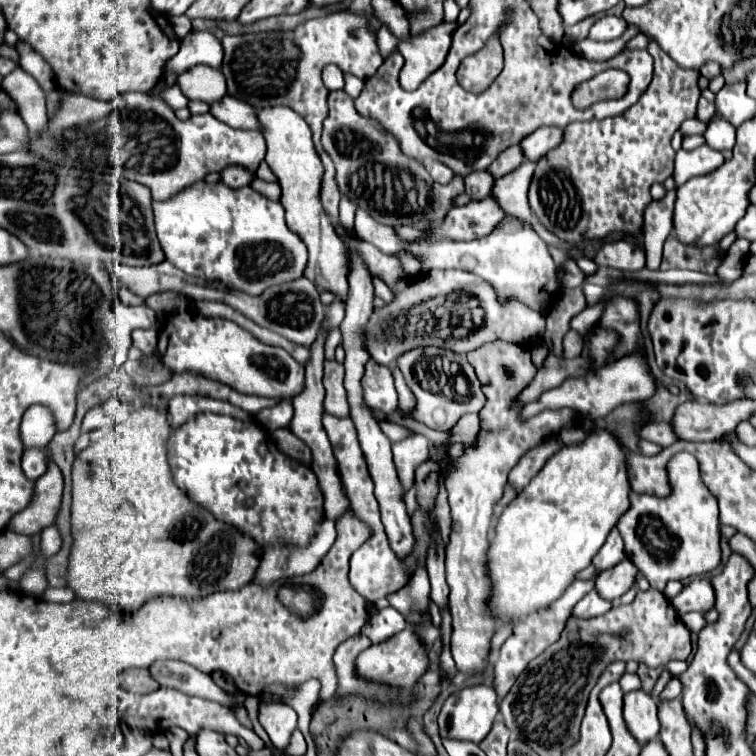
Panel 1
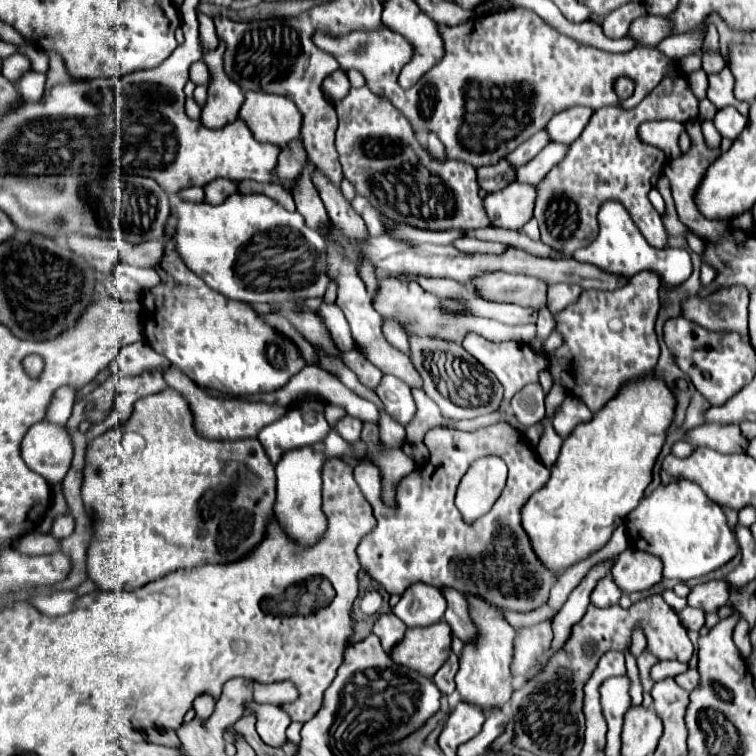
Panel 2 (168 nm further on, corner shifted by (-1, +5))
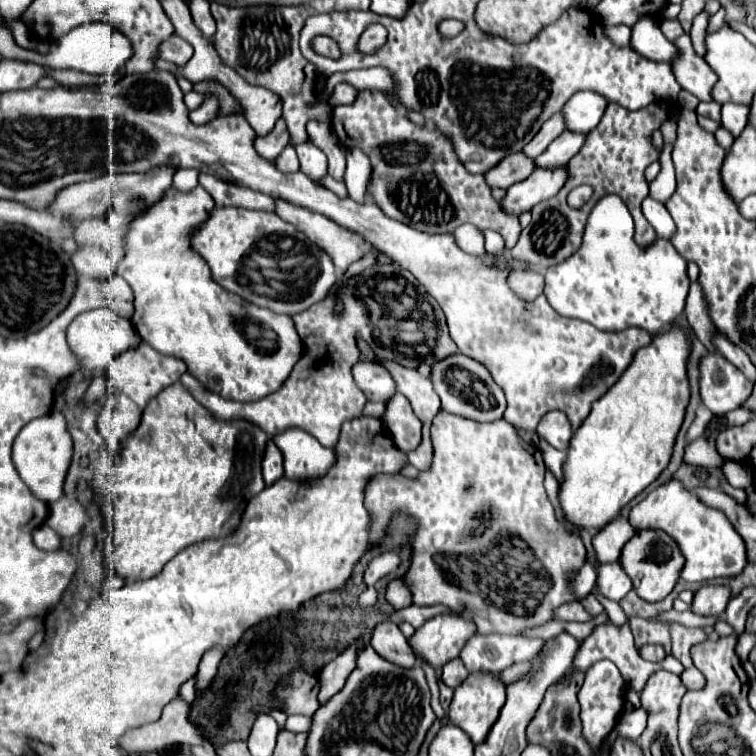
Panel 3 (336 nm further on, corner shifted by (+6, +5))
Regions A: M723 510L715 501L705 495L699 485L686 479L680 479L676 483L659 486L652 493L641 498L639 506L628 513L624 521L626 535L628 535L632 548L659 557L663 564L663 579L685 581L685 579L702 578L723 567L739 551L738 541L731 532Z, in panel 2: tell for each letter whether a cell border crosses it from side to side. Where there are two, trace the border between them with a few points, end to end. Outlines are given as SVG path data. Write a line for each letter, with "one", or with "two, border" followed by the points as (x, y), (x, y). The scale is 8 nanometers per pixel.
A: one

